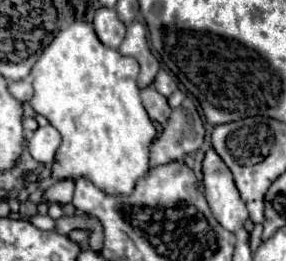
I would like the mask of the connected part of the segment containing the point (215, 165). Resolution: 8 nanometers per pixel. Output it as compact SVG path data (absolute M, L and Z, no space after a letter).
M209 149L205 153L203 161L203 185L205 185L205 197L213 211L213 217L241 243L247 243L249 233L245 231L247 221L247 207L241 199L233 175L229 167L223 163L223 159Z

